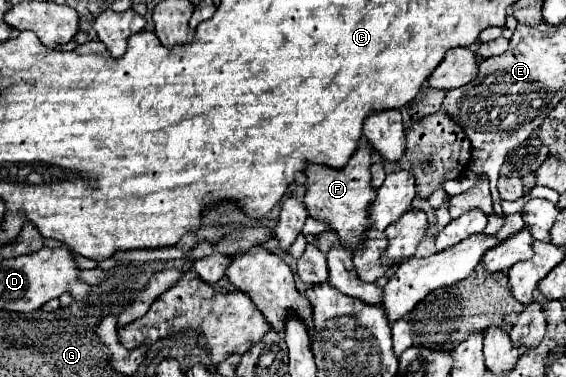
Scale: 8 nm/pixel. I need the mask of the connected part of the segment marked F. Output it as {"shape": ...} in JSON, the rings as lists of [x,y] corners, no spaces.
{"shape":[[[363,139],[343,169],[333,169],[333,167],[317,165],[317,163],[305,165],[307,191],[305,191],[303,203],[309,211],[309,215],[329,223],[329,227],[337,231],[343,245],[351,247],[351,249],[353,249],[353,245],[359,245],[363,241],[365,225],[369,225],[367,207],[375,199],[375,189],[371,187],[371,175],[369,175],[371,151],[373,149],[371,149],[369,141]]]}

